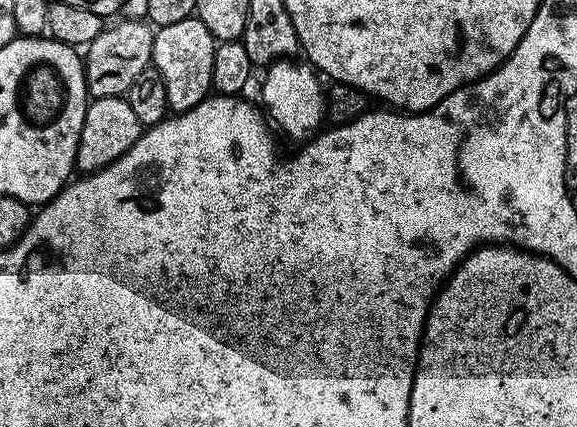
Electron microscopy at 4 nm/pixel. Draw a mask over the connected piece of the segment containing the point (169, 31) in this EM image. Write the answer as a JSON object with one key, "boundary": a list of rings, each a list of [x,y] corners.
{"boundary":[[[191,17],[164,25],[154,32],[152,67],[164,81],[166,105],[171,112],[187,111],[208,98],[212,91],[212,65],[216,48],[214,34],[204,21]]]}

